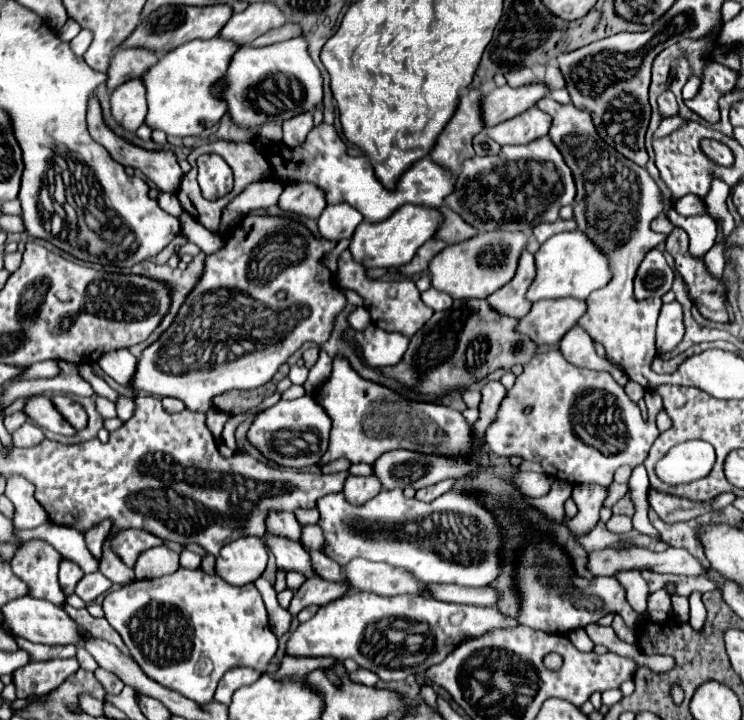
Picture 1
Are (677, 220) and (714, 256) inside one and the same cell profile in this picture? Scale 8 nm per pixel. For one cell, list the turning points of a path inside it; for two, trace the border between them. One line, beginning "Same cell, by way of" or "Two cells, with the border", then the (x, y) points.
Two cells, with the border (702, 259), (716, 242), (718, 227), (717, 223), (715, 222), (715, 219)

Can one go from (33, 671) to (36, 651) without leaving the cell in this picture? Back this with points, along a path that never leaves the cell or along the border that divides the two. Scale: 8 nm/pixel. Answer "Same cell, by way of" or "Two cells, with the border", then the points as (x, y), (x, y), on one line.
Two cells, with the border (31, 659), (35, 661), (46, 661), (53, 659), (76, 657)

